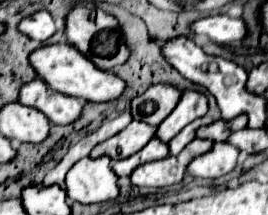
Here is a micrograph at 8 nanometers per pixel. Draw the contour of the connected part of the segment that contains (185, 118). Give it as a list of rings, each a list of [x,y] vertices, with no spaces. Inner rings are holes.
[[[186,90],[182,94],[178,106],[174,108],[174,114],[170,114],[170,118],[166,118],[166,122],[162,122],[162,126],[158,126],[156,138],[162,142],[170,142],[186,124],[194,122],[196,118],[202,118],[206,112],[208,112],[206,96],[200,92]]]

